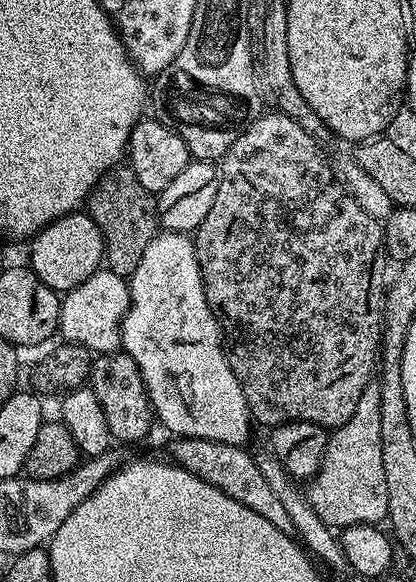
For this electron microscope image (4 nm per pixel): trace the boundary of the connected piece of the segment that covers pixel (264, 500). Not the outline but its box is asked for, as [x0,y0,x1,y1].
[171,438,297,539]

